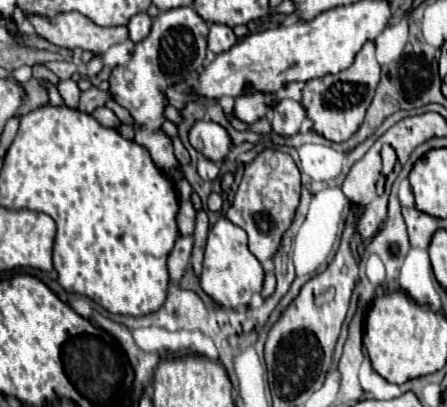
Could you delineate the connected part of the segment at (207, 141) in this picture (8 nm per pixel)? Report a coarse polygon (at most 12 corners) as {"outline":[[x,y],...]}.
{"outline":[[197,120],[191,146],[213,162],[227,156],[231,138],[223,126]]}

